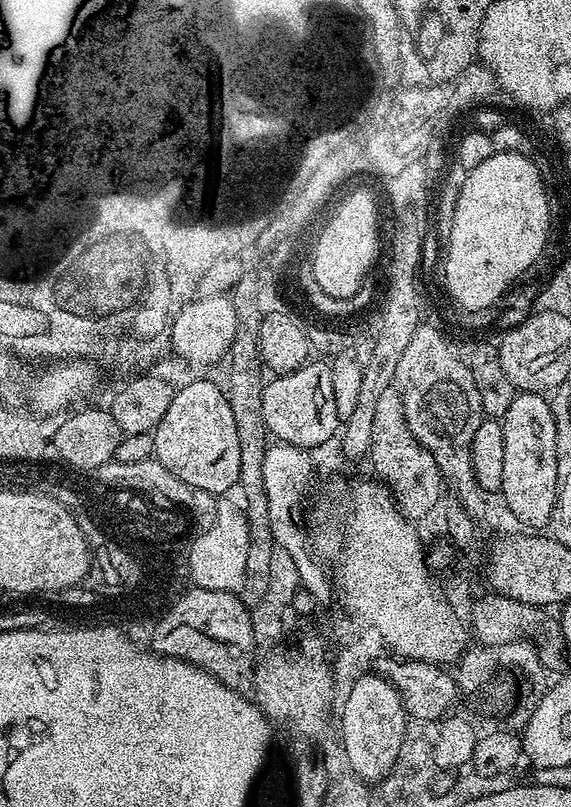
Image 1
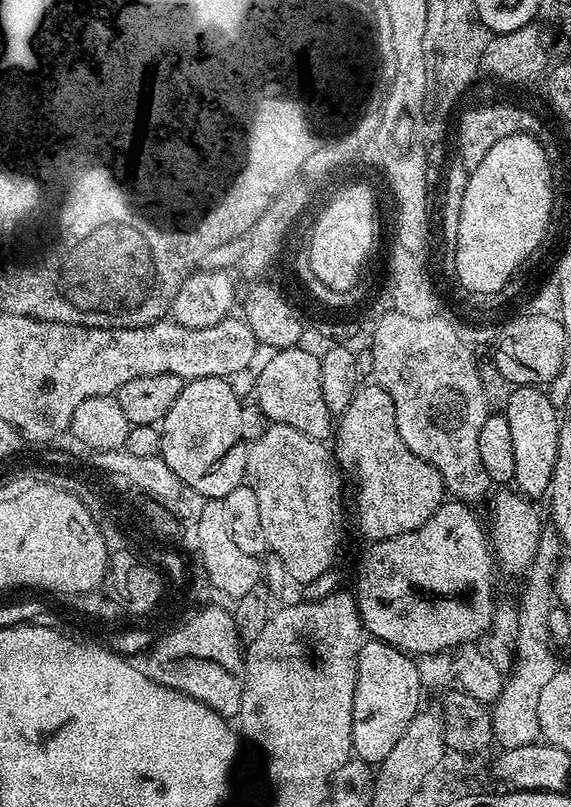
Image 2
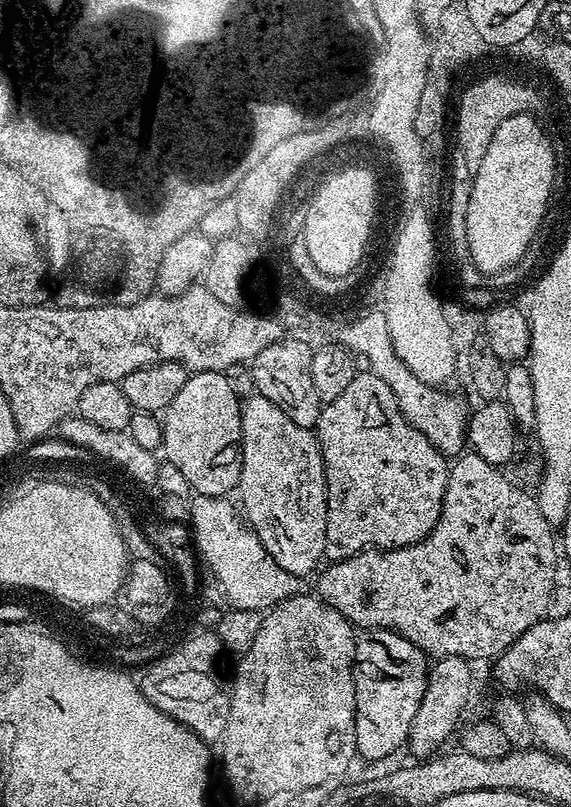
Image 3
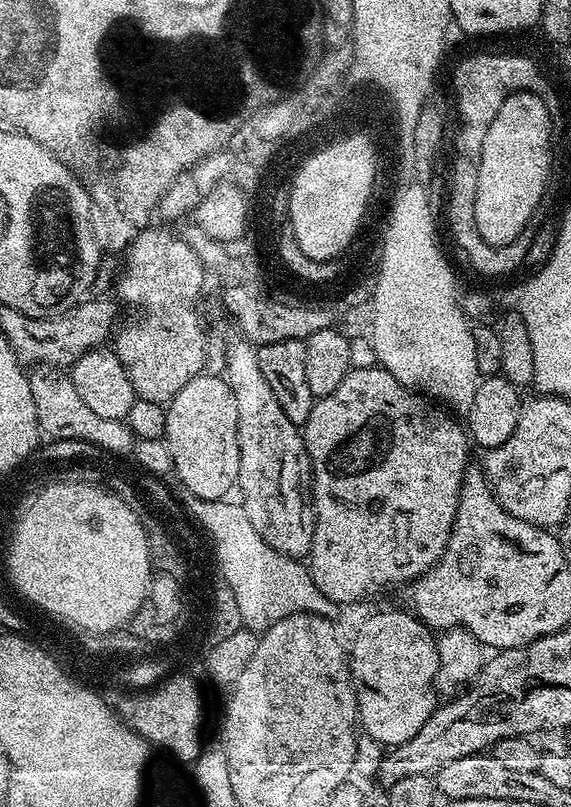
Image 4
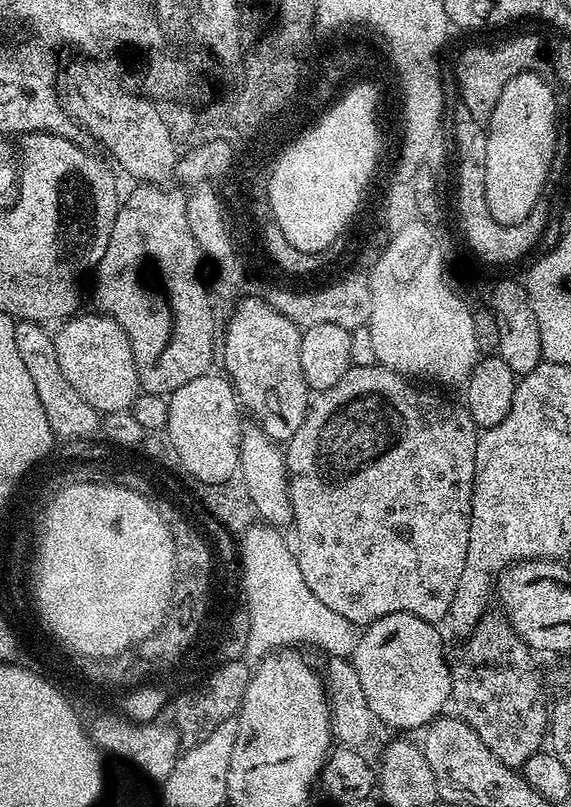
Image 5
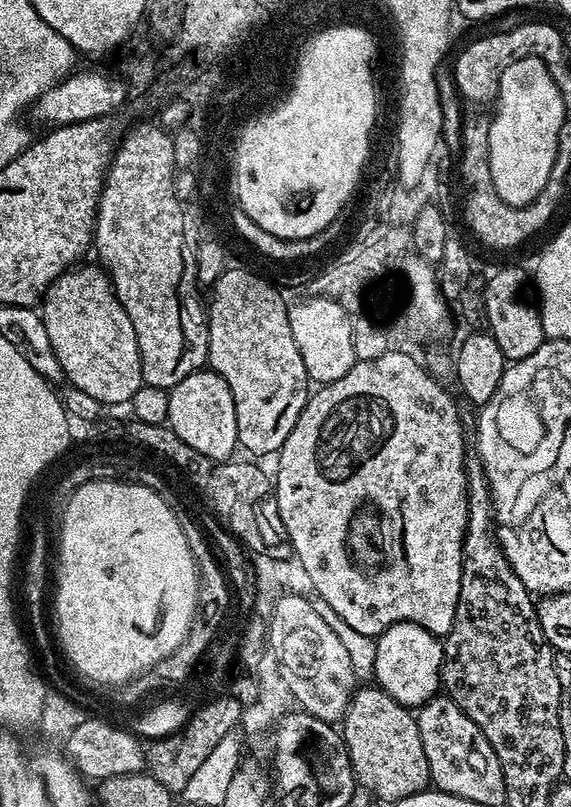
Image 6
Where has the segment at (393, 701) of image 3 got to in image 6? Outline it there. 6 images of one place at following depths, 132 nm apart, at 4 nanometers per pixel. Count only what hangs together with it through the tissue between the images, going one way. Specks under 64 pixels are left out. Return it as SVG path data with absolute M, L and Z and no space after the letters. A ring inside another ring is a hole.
M398 622L375 637L375 641L372 674L378 687L390 694L390 698L409 710L416 710L441 691L440 667L444 661L444 646L438 637L414 622Z

